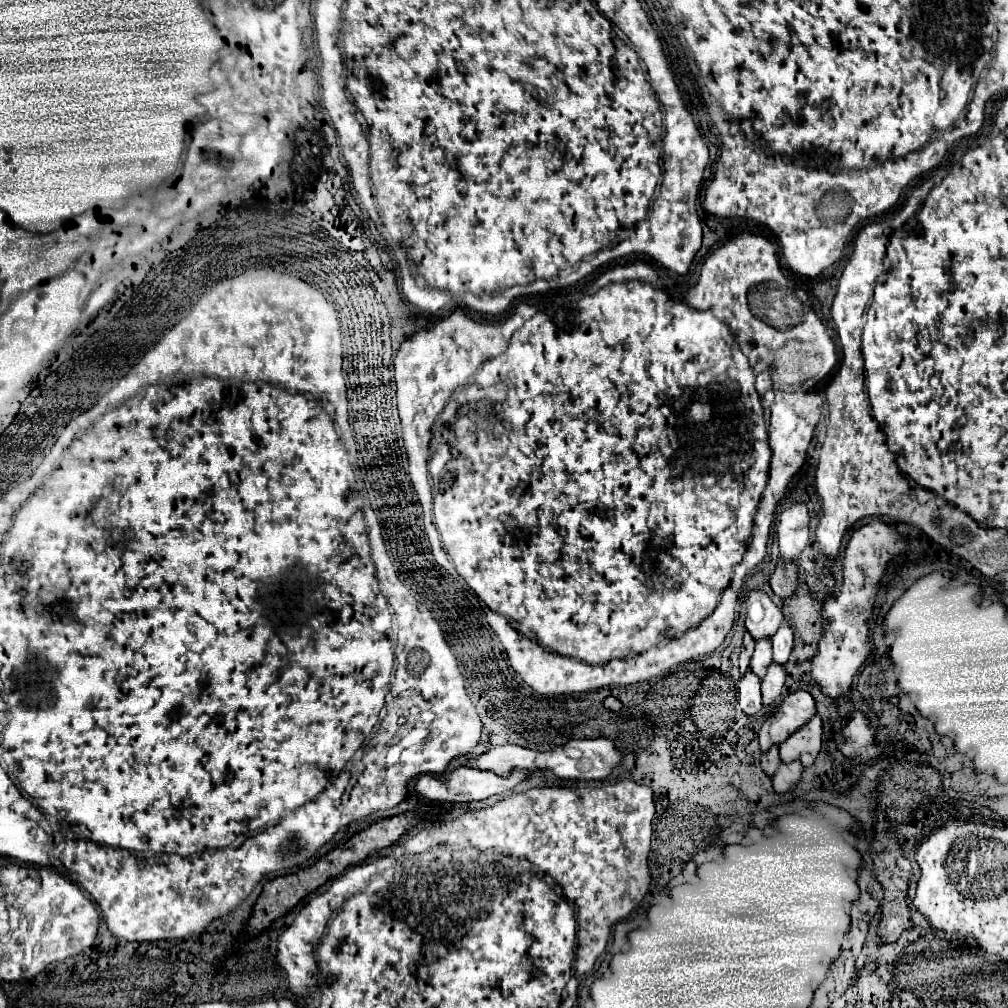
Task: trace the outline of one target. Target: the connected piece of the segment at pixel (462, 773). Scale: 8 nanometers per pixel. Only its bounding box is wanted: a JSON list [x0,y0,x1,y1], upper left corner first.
[413,768,527,804]

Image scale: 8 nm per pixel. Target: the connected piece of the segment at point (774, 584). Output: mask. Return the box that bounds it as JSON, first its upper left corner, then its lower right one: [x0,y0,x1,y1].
[769,560,799,598]

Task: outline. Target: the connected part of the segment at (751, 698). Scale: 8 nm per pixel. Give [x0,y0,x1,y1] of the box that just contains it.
[739,668,763,714]

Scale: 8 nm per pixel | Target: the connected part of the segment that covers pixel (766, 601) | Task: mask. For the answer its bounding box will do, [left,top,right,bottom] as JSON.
[745,588,783,638]

